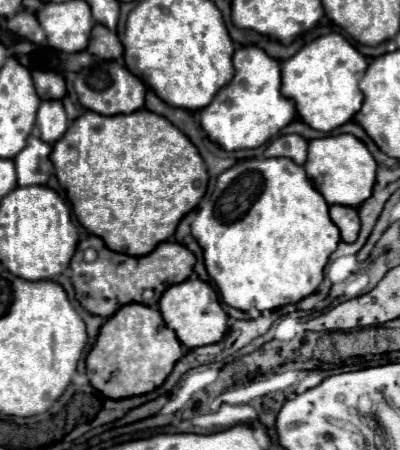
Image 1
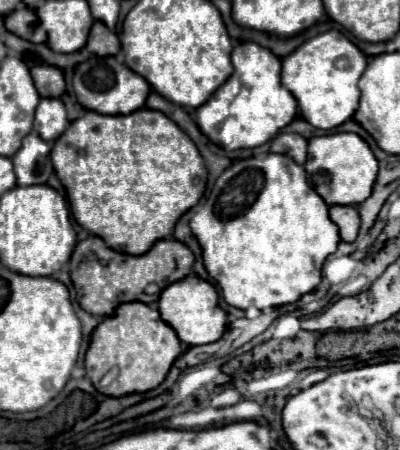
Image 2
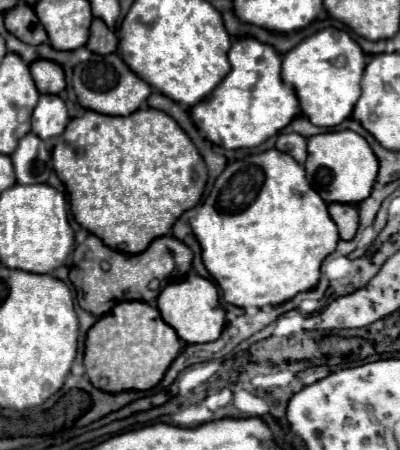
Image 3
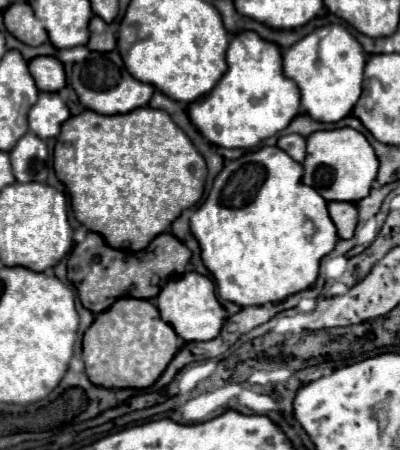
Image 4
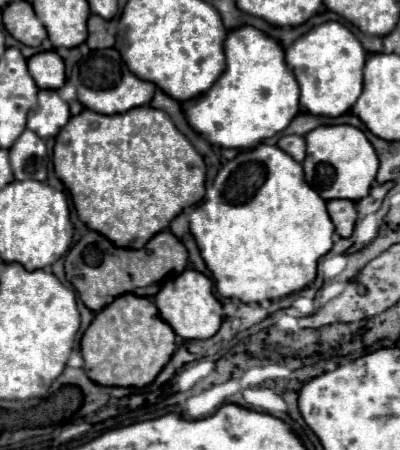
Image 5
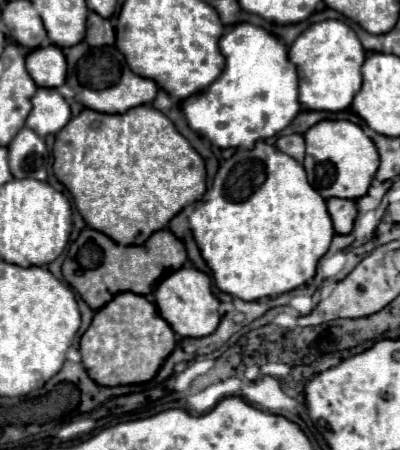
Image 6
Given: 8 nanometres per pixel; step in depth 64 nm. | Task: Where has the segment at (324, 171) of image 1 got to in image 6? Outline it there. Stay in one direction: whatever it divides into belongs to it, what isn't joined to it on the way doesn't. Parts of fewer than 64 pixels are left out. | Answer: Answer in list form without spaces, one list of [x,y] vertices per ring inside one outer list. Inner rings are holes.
[[[322,120],[304,134],[304,140],[304,170],[308,174],[308,182],[322,198],[334,196],[358,200],[368,192],[370,182],[378,170],[378,152],[358,124],[352,124],[348,120]]]

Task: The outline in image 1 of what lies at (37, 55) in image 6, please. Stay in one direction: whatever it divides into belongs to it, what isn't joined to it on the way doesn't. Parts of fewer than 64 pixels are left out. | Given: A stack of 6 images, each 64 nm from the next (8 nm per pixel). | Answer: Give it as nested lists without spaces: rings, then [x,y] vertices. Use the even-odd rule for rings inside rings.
[[[32,72],[32,78],[42,100],[60,100],[66,94],[64,78],[58,72]]]

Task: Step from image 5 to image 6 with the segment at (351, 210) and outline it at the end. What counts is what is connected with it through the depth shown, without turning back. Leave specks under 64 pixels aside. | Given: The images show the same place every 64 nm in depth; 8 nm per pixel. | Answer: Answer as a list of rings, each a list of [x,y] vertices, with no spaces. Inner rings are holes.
[[[332,198],[332,200],[326,200],[326,206],[328,206],[328,214],[330,214],[332,222],[334,222],[336,234],[348,234],[352,230],[354,218],[358,214],[356,202],[354,200]]]

